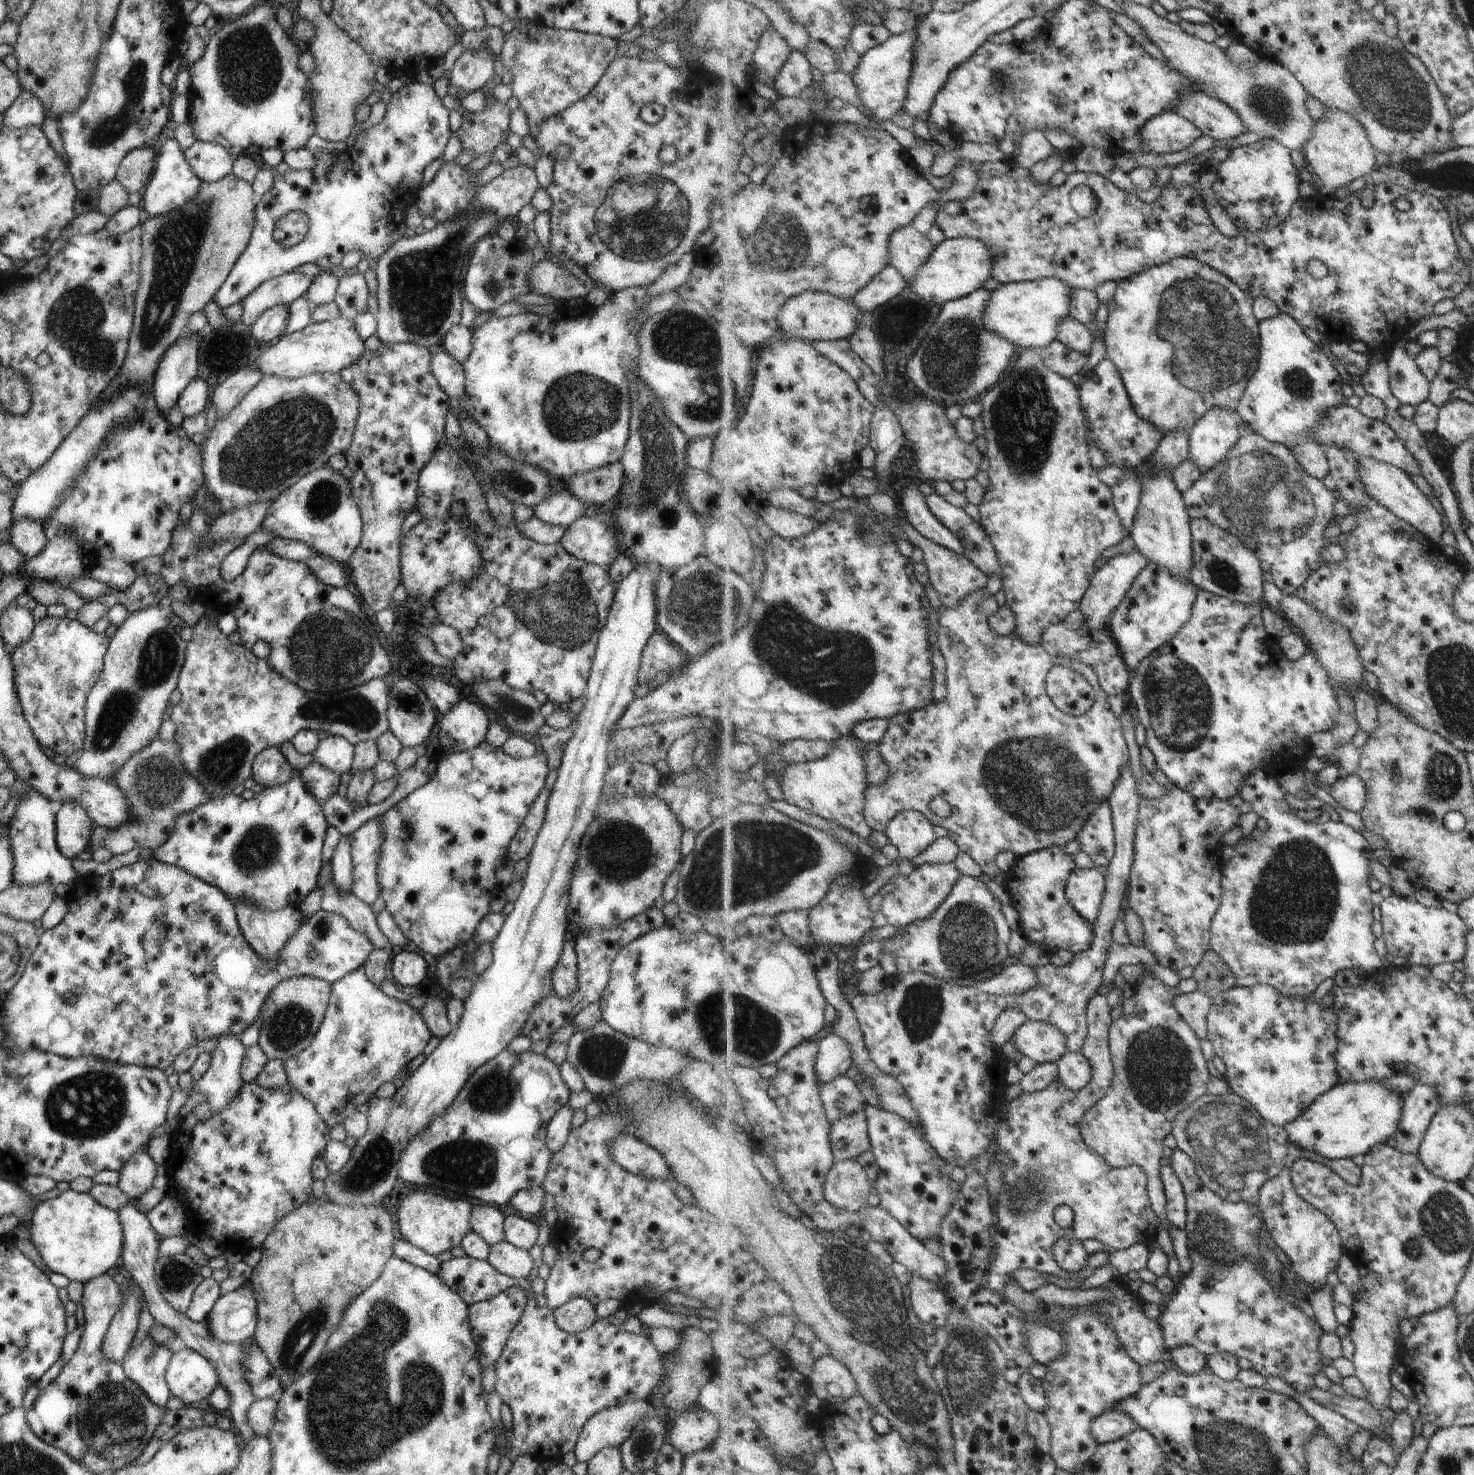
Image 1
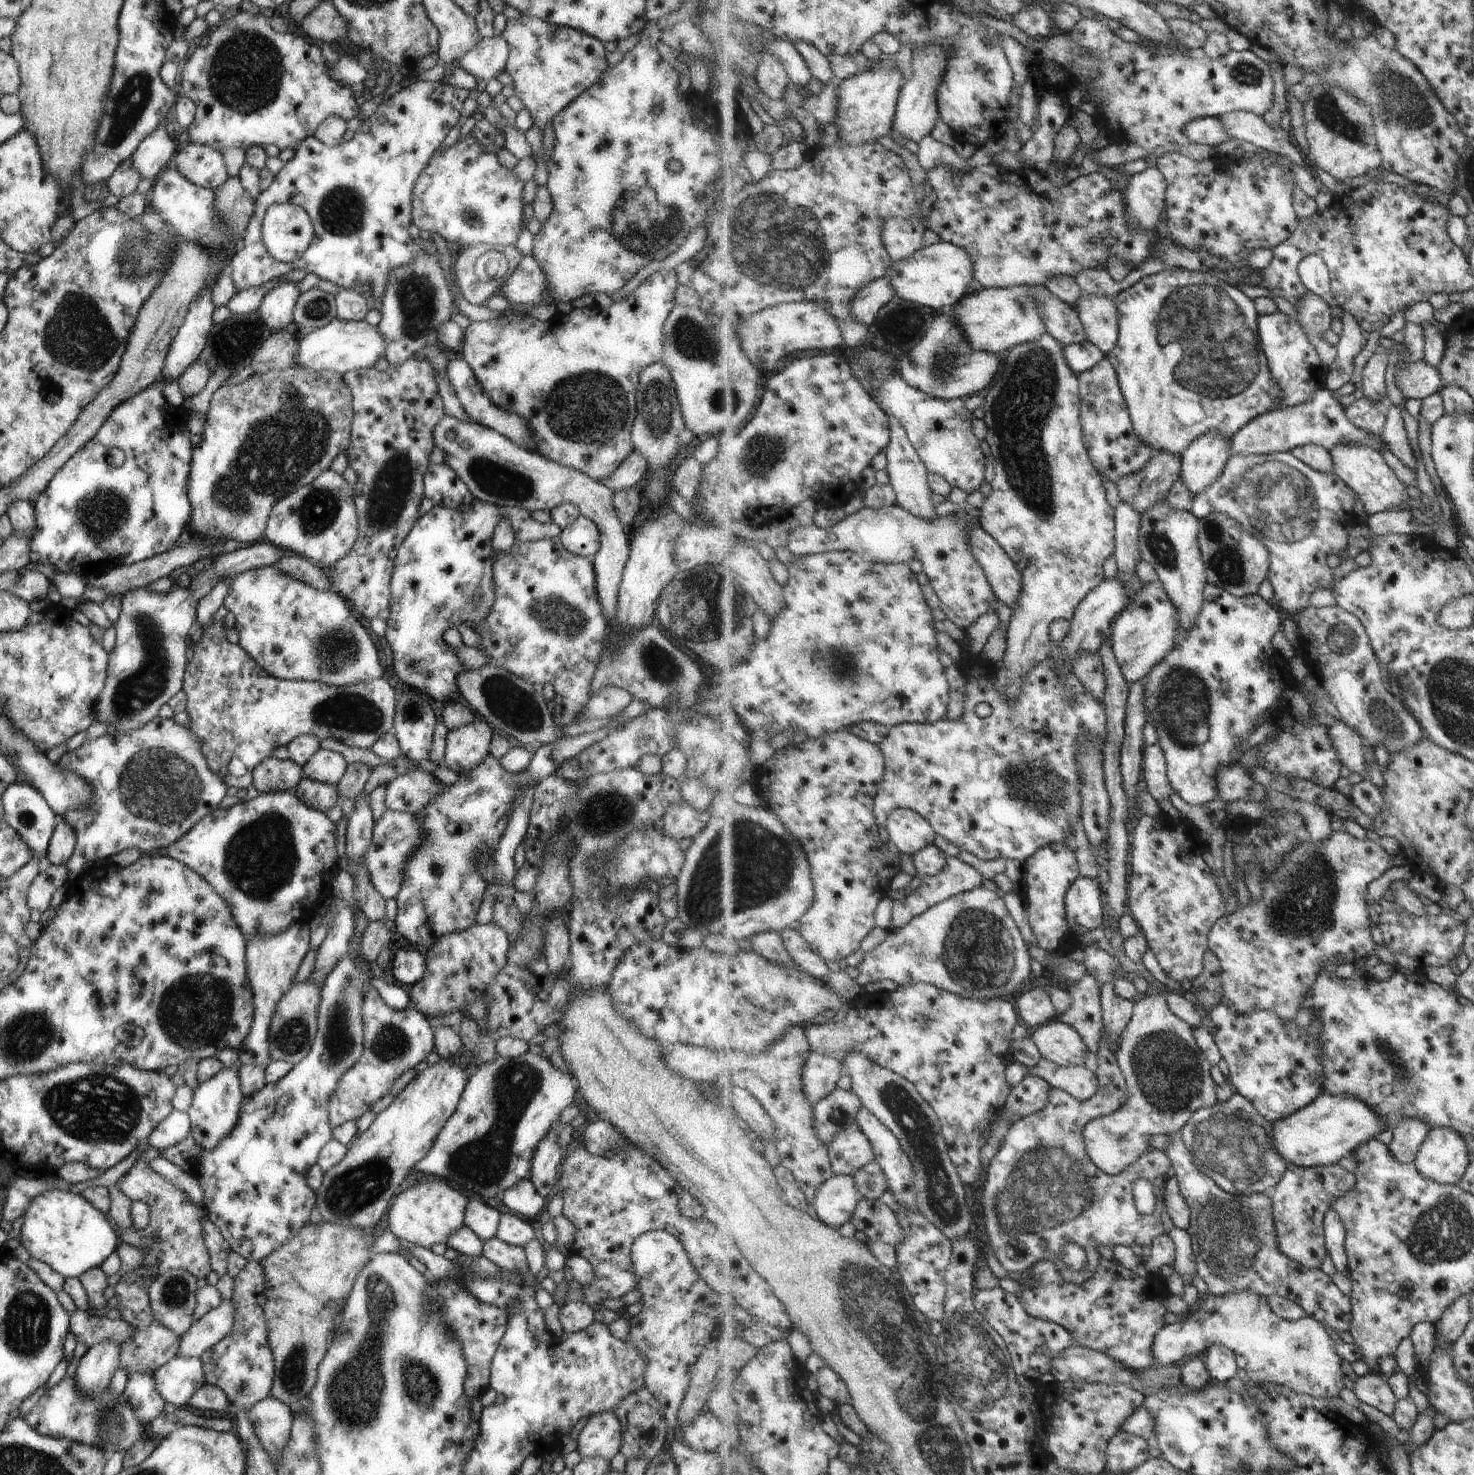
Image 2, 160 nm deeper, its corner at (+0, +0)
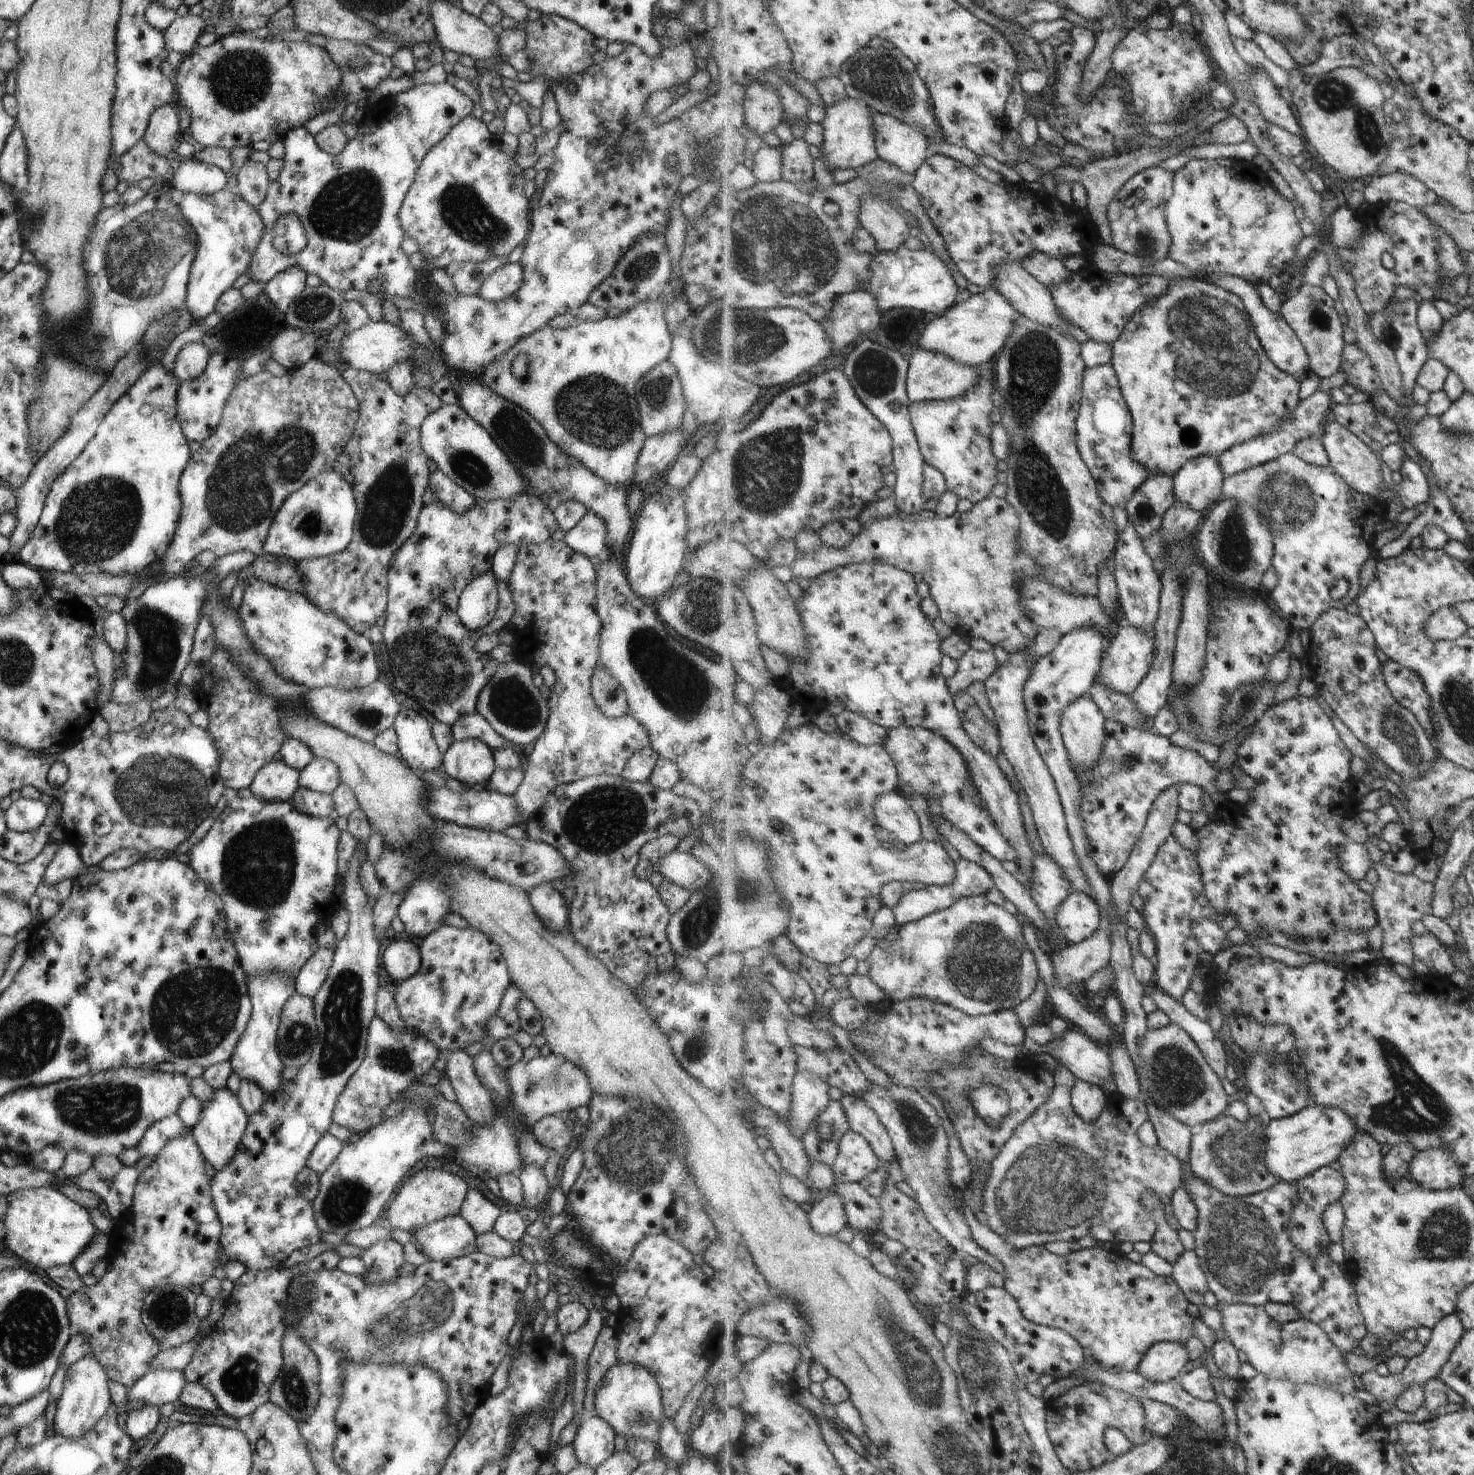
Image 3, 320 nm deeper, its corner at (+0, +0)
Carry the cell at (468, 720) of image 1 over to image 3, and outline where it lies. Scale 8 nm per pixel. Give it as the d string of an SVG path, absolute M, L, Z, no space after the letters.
M477 738L454 741L442 754L443 773L461 784L481 784L493 773L492 751Z

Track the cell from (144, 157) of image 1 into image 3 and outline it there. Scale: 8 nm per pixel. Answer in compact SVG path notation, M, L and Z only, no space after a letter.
M175 101L167 102L155 108L149 116L142 140L145 146L157 156L165 157L169 150L174 149L178 143L180 131L176 108Z

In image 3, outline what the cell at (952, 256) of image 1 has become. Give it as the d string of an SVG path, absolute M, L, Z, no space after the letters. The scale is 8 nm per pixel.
M906 247L895 252L880 251L879 256L873 260L873 276L869 278L869 282L863 284L862 290L869 290L877 296L879 308L883 313L893 308L915 308L921 312L942 316L955 306L957 294L961 289L951 276L951 268L931 251L927 248L910 250Z

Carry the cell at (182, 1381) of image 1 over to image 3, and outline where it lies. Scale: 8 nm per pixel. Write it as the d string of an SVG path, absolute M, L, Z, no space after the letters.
M151 1369L127 1390L125 1412L131 1411L135 1405L141 1406L141 1404L151 1404L155 1407L167 1403L173 1404L175 1400L178 1400L185 1384L187 1384L187 1380L183 1376L182 1369Z

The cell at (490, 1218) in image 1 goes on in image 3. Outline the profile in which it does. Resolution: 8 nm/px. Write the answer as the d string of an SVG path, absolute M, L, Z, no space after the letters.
M477 1189L467 1190L463 1203L458 1213L476 1236L492 1231L495 1220L501 1214L501 1210L495 1204L491 1204L485 1196L481 1196Z

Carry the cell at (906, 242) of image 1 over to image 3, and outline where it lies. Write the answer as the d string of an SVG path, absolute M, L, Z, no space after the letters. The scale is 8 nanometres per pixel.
M873 194L863 196L860 220L861 224L873 234L881 251L895 252L895 250L905 247L905 240L914 235L914 230L907 225L901 211L897 207L887 204L885 200L881 200L879 196L873 196Z

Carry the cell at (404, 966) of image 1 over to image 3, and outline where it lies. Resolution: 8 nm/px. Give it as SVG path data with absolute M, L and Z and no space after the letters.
M397 937L381 954L382 964L392 983L407 980L413 976L421 964L418 946L408 937Z

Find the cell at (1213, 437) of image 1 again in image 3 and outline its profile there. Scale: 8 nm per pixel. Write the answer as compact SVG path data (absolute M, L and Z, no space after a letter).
M1197 456L1189 460L1174 477L1175 499L1197 512L1205 514L1216 503L1223 501L1221 486L1224 484L1225 474L1217 456Z

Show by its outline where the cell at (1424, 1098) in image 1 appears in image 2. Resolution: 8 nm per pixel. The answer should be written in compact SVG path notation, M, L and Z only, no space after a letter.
M1405 1119L1391 1129L1393 1140L1389 1148L1393 1156L1403 1164L1411 1164L1417 1160L1421 1145L1428 1139L1430 1128L1419 1119Z

